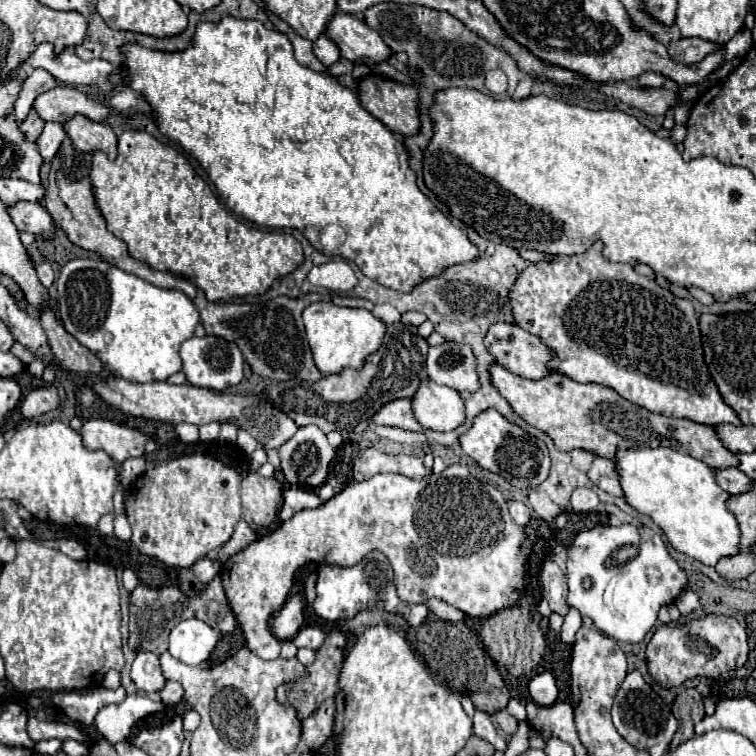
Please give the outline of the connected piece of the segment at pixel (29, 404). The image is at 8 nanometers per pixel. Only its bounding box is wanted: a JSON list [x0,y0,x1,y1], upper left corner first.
[21,384,61,418]

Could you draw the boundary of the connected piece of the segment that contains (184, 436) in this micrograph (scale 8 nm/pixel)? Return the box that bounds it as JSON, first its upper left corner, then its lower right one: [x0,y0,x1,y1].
[175,422,199,444]

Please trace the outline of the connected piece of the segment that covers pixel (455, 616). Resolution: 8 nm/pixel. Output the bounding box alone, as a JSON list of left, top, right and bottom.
[425,598,463,622]

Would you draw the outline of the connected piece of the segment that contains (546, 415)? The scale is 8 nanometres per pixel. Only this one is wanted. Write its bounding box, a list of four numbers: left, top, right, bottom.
[489,364,739,468]

